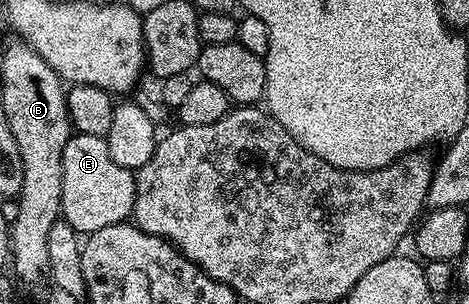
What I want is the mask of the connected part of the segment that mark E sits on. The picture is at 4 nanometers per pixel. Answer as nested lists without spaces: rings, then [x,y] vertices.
[[[70,134],[67,145],[63,145],[63,197],[61,198],[61,219],[69,223],[78,233],[107,229],[107,225],[124,223],[133,214],[137,180],[128,167],[118,165],[111,158],[107,141],[99,135]]]

